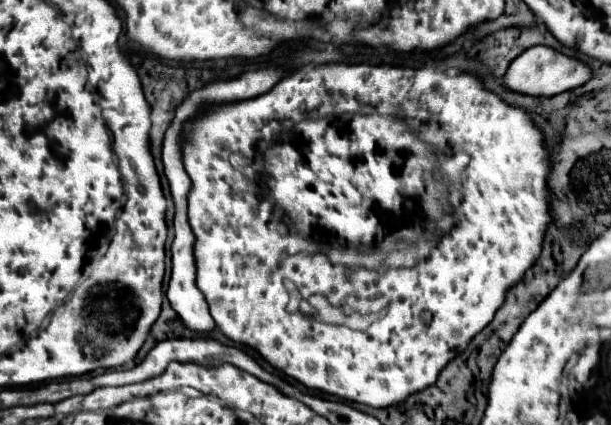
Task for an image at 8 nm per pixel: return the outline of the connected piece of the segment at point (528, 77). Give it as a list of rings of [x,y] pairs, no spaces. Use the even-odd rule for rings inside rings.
[[[533,47],[533,49],[527,49],[525,53],[521,53],[509,67],[503,83],[513,89],[513,91],[519,91],[519,93],[525,93],[525,95],[545,95],[545,97],[551,97],[551,95],[557,95],[557,93],[563,93],[563,91],[569,91],[569,89],[577,89],[581,85],[585,85],[585,81],[589,81],[589,77],[593,77],[593,71],[587,63],[579,61],[579,59],[573,59],[573,57],[567,57],[551,47]]]

